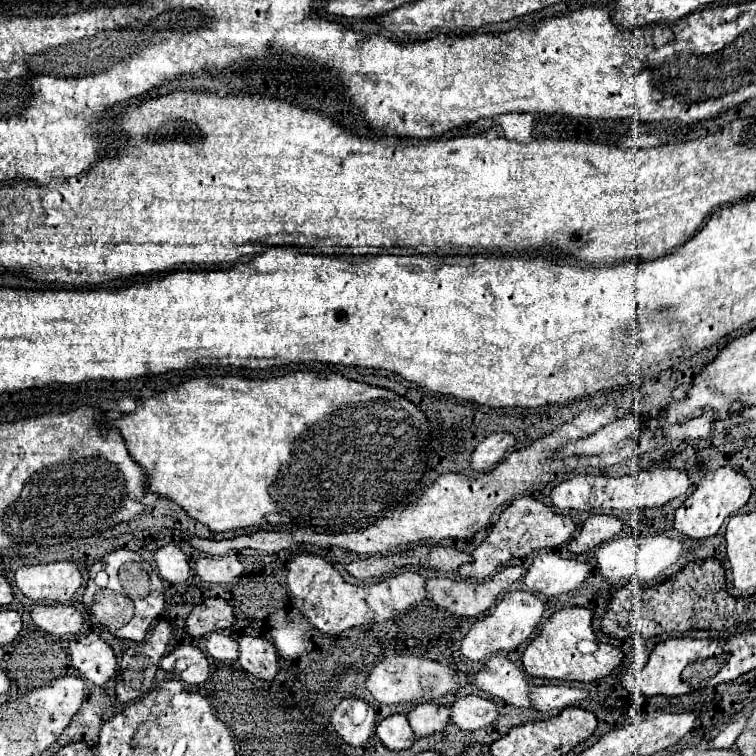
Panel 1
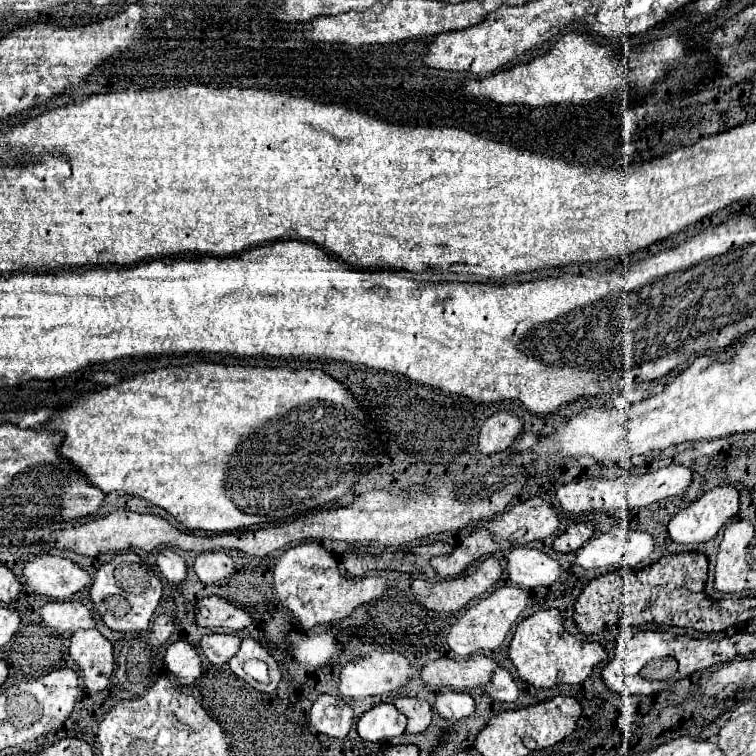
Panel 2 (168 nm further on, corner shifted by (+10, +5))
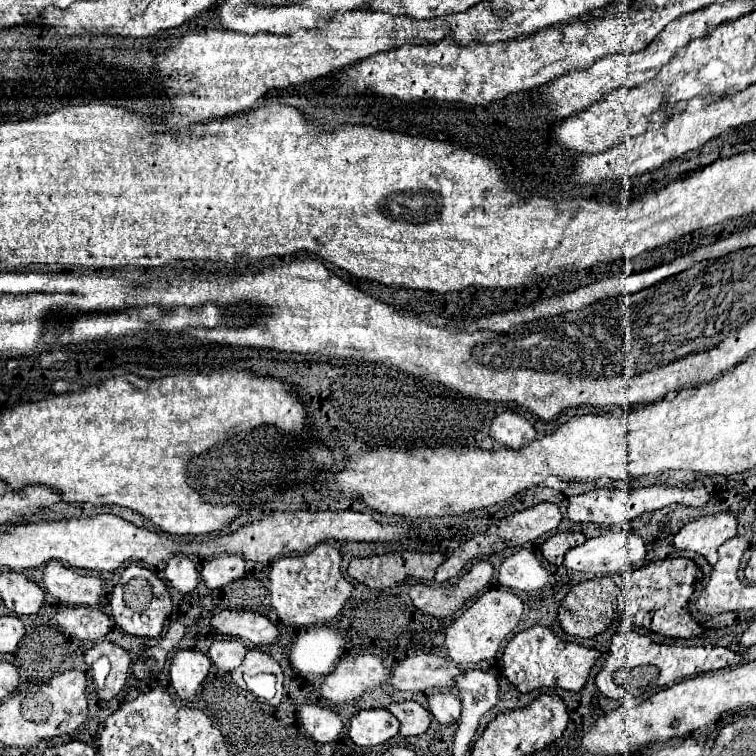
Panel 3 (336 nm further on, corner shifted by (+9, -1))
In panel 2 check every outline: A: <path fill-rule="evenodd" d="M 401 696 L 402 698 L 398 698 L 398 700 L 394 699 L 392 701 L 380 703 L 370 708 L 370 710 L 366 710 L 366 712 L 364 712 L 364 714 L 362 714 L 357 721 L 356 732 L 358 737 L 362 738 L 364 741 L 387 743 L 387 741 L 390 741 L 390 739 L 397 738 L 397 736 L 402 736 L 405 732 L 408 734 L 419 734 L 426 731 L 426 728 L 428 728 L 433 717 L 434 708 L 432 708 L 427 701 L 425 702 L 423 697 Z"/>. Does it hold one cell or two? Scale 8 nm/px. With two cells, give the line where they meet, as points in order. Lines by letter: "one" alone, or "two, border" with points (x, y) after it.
A: two, border (392, 701), (393, 705), (406, 718), (405, 731)

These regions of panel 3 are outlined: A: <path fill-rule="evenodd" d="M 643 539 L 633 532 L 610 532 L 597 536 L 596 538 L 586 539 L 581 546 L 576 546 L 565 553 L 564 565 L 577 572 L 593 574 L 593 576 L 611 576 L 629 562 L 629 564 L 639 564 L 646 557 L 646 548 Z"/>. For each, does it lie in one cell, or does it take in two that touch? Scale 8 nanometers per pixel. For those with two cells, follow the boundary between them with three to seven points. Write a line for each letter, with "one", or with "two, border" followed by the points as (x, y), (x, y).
A: one

